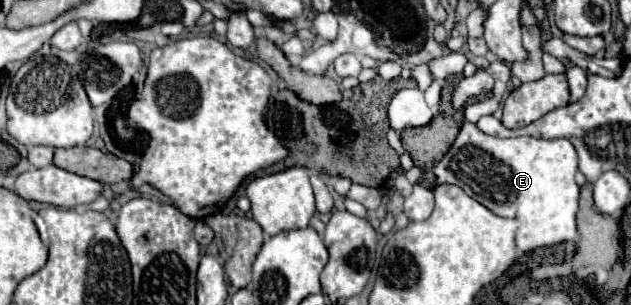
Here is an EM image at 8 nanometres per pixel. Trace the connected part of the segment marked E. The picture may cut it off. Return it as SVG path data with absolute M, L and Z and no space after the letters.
M466 121L448 149L448 153L434 165L436 185L452 183L460 185L470 197L492 209L496 215L502 217L514 217L520 221L518 227L518 249L530 251L536 247L550 247L562 241L576 241L576 211L578 211L578 195L580 187L574 181L574 175L578 171L578 157L574 145L560 137L560 139L538 139L538 137L516 137L516 139L500 139L490 137L484 131L476 129L476 123Z

